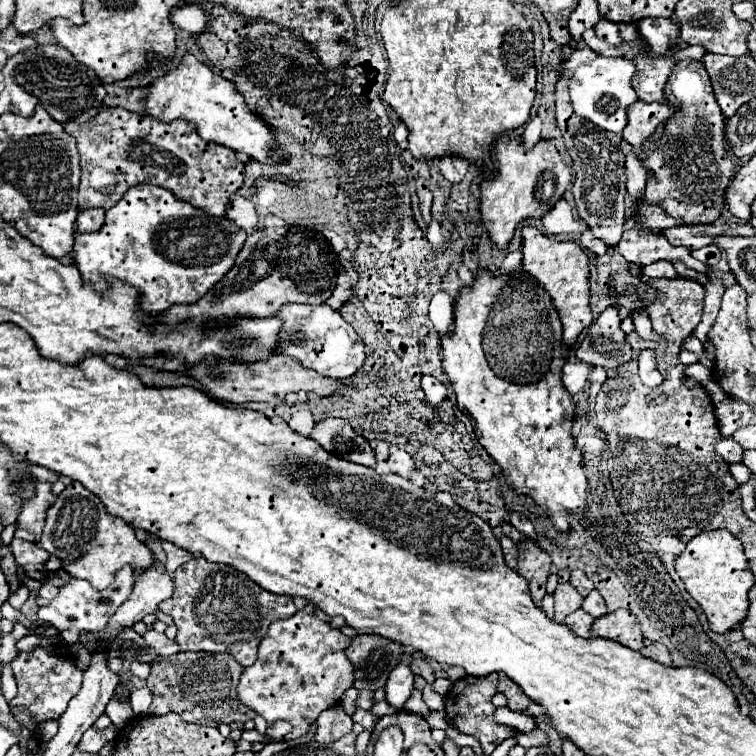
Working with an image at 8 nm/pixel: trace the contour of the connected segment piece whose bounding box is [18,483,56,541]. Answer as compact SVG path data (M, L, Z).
M36 483L36 497L24 501L22 513L18 517L18 527L32 531L36 535L36 541L42 535L46 511L54 503L54 499L56 499L50 489L52 489L50 483Z

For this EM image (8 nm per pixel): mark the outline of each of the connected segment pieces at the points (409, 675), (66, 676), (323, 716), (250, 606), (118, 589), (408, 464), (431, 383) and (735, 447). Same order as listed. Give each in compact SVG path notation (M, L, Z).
M398 665L386 681L386 701L402 709L414 691L414 673L408 665Z
M36 647L28 653L20 653L12 661L12 671L18 683L18 695L10 701L10 707L26 707L40 723L58 719L82 684L82 669L70 651L48 651L48 647Z
M340 705L322 711L316 723L318 723L318 731L314 739L320 743L334 743L342 735L350 733L354 725L352 717L348 717Z
M194 557L176 569L174 593L160 603L160 611L174 619L174 625L178 627L176 641L182 651L230 653L242 667L250 667L258 657L260 639L268 633L270 623L292 617L298 609L292 603L292 597L272 595L228 565Z
M124 567L122 571L118 571L116 581L112 583L112 587L108 591L96 591L88 581L70 577L70 581L64 587L60 587L58 597L52 599L52 603L48 607L40 607L38 621L44 625L52 625L58 631L80 629L80 631L98 633L106 627L108 617L112 617L116 613L116 609L128 599L128 595L132 593L132 587L134 587L134 569L132 567Z
M402 449L392 451L390 457L388 457L388 463L390 463L392 473L396 473L396 475L400 475L400 477L404 477L404 479L410 479L410 475L412 475L414 469L416 469L412 457L410 457L406 451L402 451Z
M424 375L422 377L422 389L426 393L426 401L430 405L438 405L446 399L446 385L442 381L438 381L432 375Z
M722 437L722 439L716 443L716 451L718 451L728 463L742 463L744 449L742 449L734 439Z

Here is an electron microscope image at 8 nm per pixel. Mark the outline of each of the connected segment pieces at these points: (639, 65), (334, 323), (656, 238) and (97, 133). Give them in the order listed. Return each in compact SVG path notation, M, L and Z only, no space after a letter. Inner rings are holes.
M588 29L584 33L584 41L590 45L590 49L596 49L598 55L604 55L604 57L620 57L620 59L632 61L634 67L636 67L636 75L632 77L632 87L638 93L638 97L644 99L644 101L660 101L660 103L666 103L666 99L664 99L664 85L668 81L668 75L670 75L672 67L676 65L676 59L674 59L674 51L676 49L668 49L666 55L656 55L656 53L652 53L650 43L642 35L636 41L632 41L632 43L626 43L624 41L620 47L612 47L612 45L604 43L602 39L598 39L594 35L594 29Z
M284 305L276 317L284 321L278 337L278 353L298 359L304 363L304 367L318 371L322 377L334 379L348 379L364 365L366 355L362 339L356 335L352 325L346 323L344 317L330 305Z
M628 229L624 231L618 243L618 251L628 263L634 263L640 267L656 261L682 261L698 273L706 273L708 269L708 265L702 261L696 261L688 249L670 245L668 239L664 239L664 235L644 235L642 231Z
M102 109L90 123L64 123L64 131L74 135L80 151L82 179L78 187L80 209L114 207L124 191L134 185L152 183L172 191L178 199L194 207L222 217L228 199L244 183L244 163L224 145L208 143L196 135L192 123L176 119L162 123L148 115L138 115L126 109Z

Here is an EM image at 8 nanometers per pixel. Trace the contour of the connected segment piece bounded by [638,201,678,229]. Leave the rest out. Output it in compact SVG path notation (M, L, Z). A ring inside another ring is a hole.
M642 201L638 207L638 213L640 213L640 223L644 223L646 227L652 227L652 229L666 229L666 227L678 225L678 221L668 217L658 205L646 205Z

